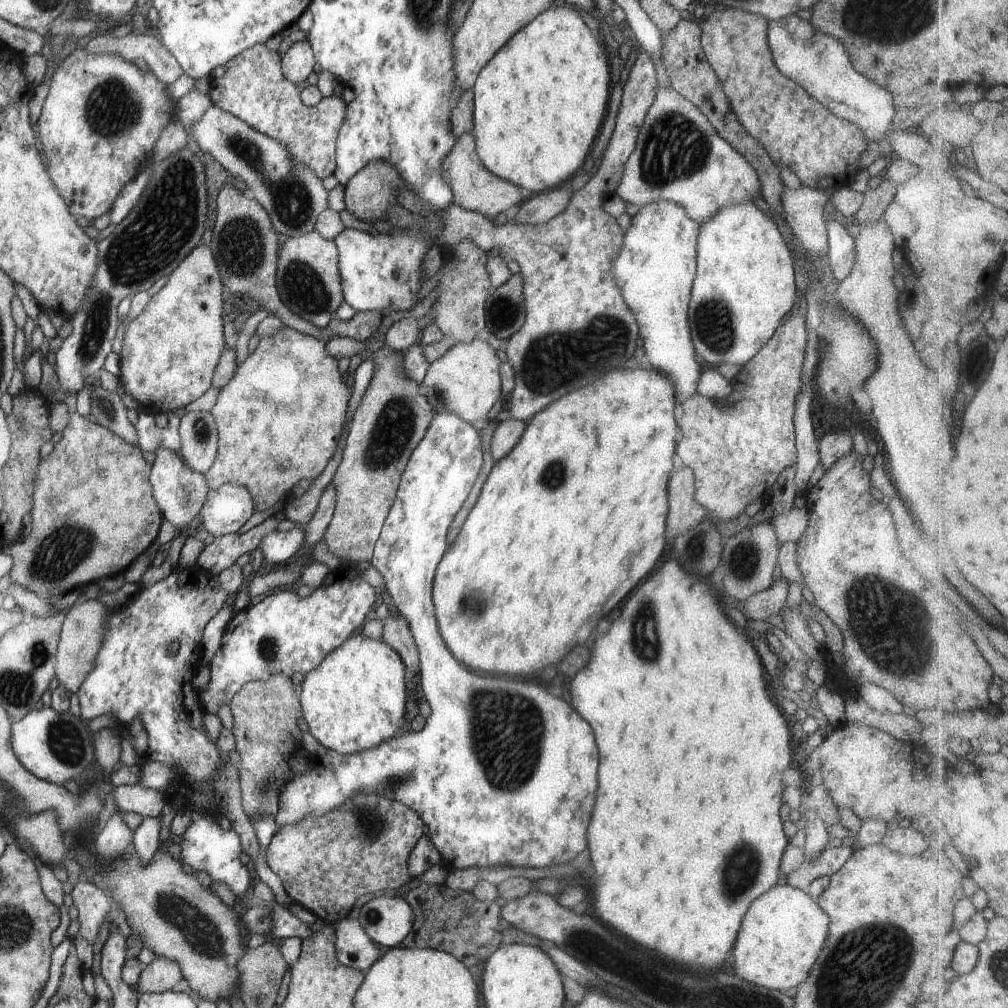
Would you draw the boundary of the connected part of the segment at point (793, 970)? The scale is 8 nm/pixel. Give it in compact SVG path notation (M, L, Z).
M774 885L750 905L743 916L732 958L736 976L746 982L785 992L808 978L826 937L830 917L807 891Z

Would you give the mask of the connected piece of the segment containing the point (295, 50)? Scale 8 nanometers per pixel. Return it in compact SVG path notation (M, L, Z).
M309 40L298 41L281 58L283 75L294 84L302 84L316 66L315 52Z

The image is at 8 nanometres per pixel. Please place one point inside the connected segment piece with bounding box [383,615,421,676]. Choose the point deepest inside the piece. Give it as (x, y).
(396, 632)

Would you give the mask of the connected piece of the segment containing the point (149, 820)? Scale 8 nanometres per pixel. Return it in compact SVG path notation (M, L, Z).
M161 815L157 817L144 817L142 824L133 834L131 842L131 852L138 855L146 865L149 860L152 860L154 853L161 846L160 834Z

